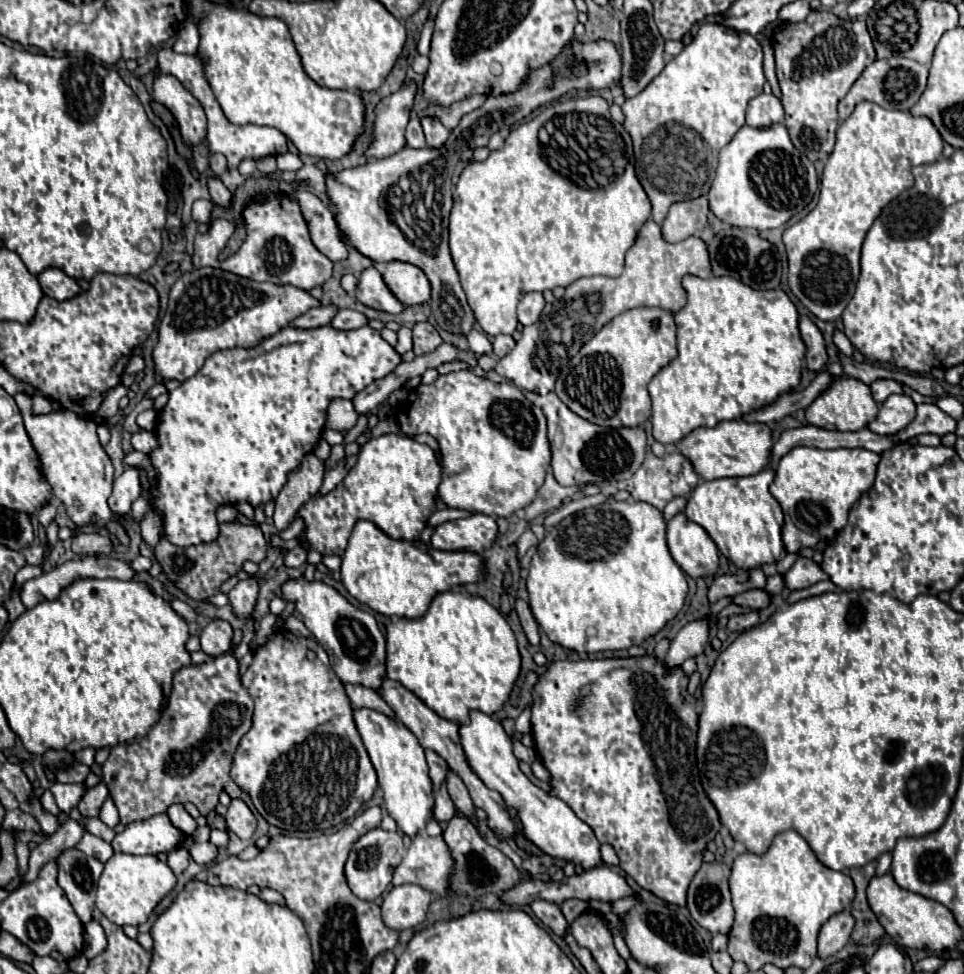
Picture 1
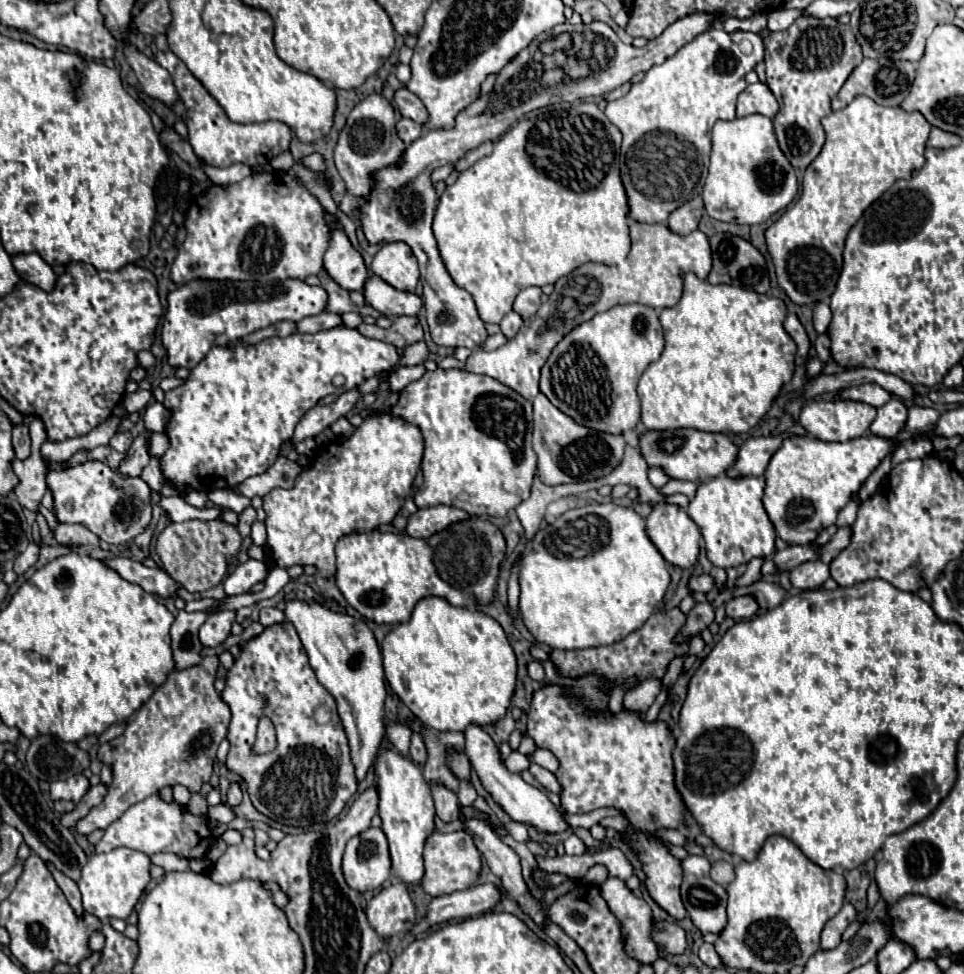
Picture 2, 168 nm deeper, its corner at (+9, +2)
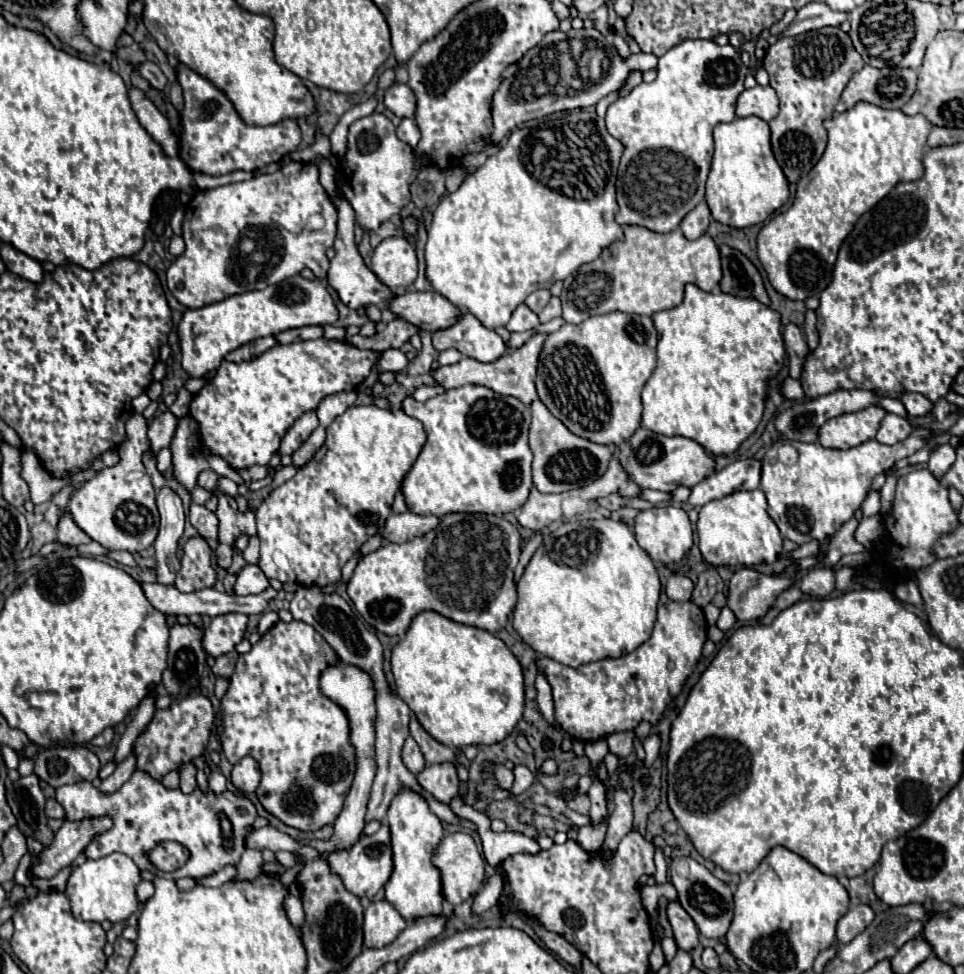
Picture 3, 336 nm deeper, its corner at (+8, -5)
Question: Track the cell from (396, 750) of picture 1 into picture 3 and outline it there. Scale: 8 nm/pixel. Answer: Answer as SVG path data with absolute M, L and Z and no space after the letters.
M402 792L390 804L390 812L386 816L390 832L392 832L392 852L394 852L394 870L384 886L386 900L402 914L406 922L414 922L424 916L440 916L444 906L444 892L440 870L432 866L432 856L442 840L442 824L438 816L434 816L420 796L414 792Z

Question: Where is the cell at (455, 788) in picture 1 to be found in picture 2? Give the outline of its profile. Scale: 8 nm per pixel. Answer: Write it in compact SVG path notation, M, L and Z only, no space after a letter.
M461 817L463 821L463 831L469 833L475 841L475 847L481 851L481 855L487 859L491 871L501 877L501 885L503 889L509 893L511 899L515 899L521 909L537 923L537 925L543 925L543 911L541 911L541 905L539 901L531 899L531 895L527 893L527 887L525 887L525 881L521 877L521 865L519 865L519 857L517 853L507 847L499 835L485 823L485 821L479 821L479 819L465 819Z

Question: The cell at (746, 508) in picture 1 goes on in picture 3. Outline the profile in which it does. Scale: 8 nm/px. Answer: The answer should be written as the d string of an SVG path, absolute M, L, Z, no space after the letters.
M762 490L734 492L722 500L712 500L700 508L696 524L700 536L700 552L714 566L756 566L772 564L782 552L782 536L774 520L768 516L768 504Z

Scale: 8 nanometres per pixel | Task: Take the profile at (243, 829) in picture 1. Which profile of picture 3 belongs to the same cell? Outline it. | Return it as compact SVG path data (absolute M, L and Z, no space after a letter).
M252 756L242 758L238 764L234 764L232 770L232 782L238 790L252 794L260 784L260 766Z

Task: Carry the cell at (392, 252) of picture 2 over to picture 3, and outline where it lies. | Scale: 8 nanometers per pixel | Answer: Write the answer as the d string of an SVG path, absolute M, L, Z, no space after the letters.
M402 236L386 238L374 248L370 268L386 286L398 292L408 290L418 276L414 246Z

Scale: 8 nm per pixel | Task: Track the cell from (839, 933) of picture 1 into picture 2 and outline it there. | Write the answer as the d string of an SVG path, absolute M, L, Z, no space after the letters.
M843 903L841 911L835 917L831 917L825 923L825 927L823 927L823 933L821 933L821 949L835 949L841 943L843 931L851 923L851 919L855 921L855 917L857 917L857 913L855 913L853 905L851 903Z

